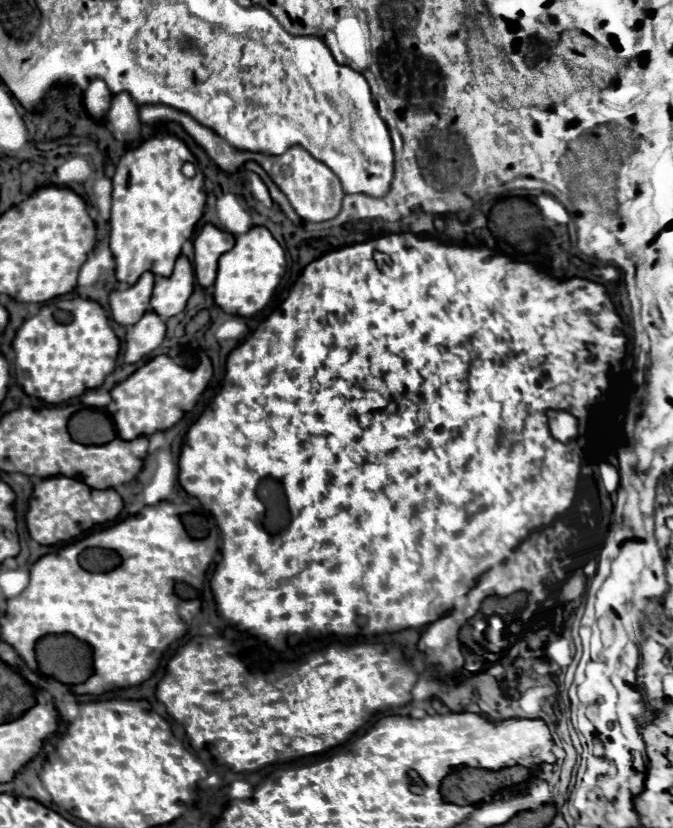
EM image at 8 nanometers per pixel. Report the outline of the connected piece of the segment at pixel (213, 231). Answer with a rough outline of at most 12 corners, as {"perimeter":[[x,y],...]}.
{"perimeter":[[204,225],[194,241],[198,285],[210,287],[234,235]]}

